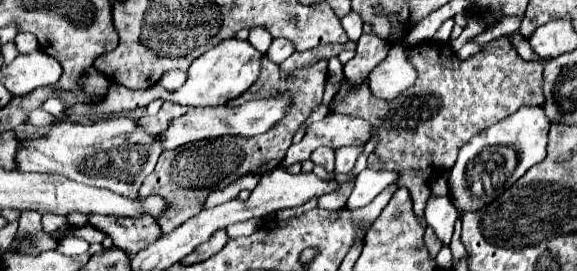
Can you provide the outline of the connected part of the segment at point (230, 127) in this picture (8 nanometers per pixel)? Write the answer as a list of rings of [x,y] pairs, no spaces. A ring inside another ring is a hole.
[[[279,94],[279,96],[269,98],[269,100],[245,102],[243,106],[237,106],[237,108],[227,108],[227,106],[191,108],[187,114],[183,114],[179,118],[173,118],[169,122],[167,130],[157,134],[157,140],[161,142],[163,150],[175,150],[175,148],[179,148],[183,144],[189,144],[189,142],[211,140],[211,138],[219,138],[219,136],[225,136],[225,134],[241,134],[241,136],[263,134],[265,130],[275,126],[275,122],[279,122],[279,118],[285,114],[287,108],[289,108],[289,96],[285,96],[285,94]]]

